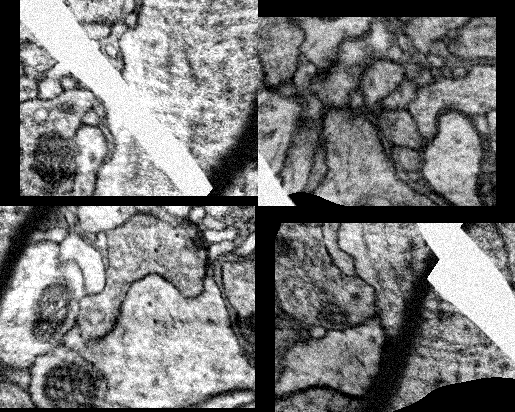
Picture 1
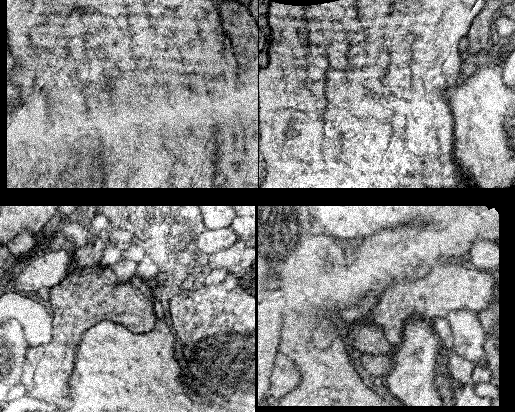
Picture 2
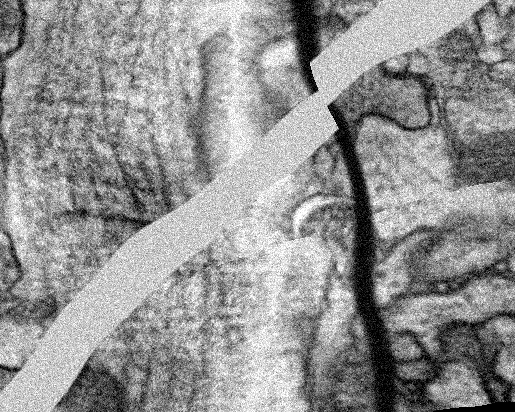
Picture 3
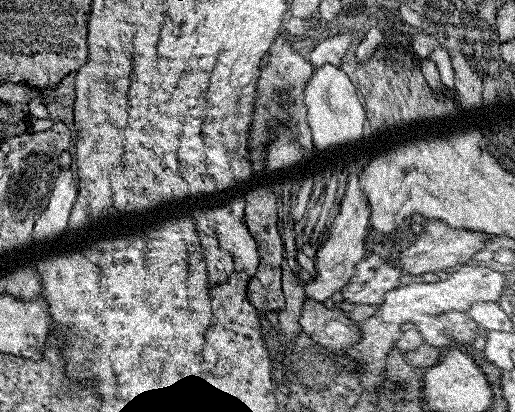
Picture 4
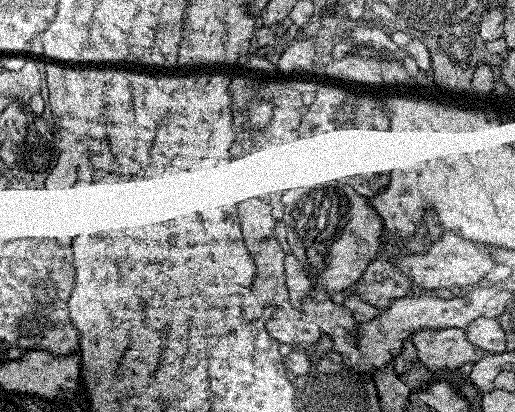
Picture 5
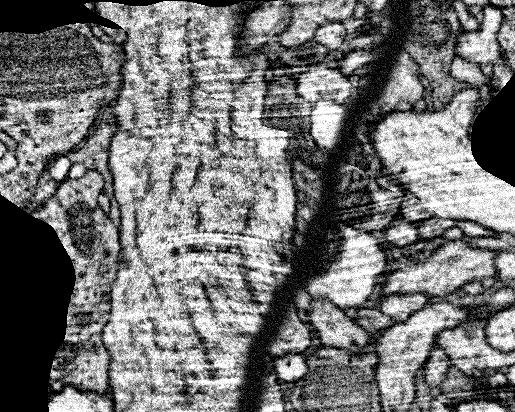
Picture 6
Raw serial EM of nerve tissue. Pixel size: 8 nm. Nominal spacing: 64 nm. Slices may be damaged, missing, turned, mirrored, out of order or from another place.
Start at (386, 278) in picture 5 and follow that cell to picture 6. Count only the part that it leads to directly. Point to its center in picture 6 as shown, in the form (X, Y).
(398, 307)

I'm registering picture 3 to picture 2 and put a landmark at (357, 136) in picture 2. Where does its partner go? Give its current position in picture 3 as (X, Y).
(106, 120)

